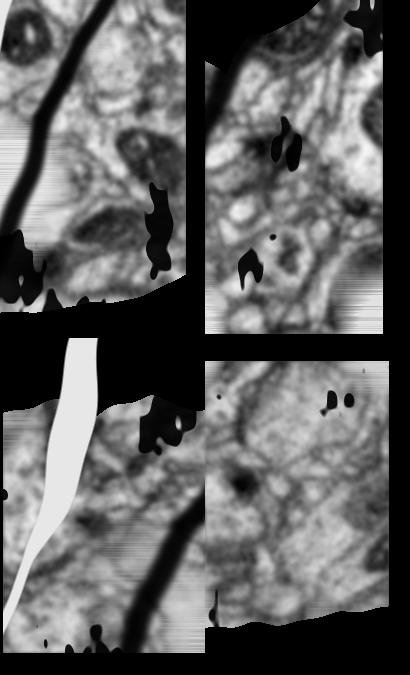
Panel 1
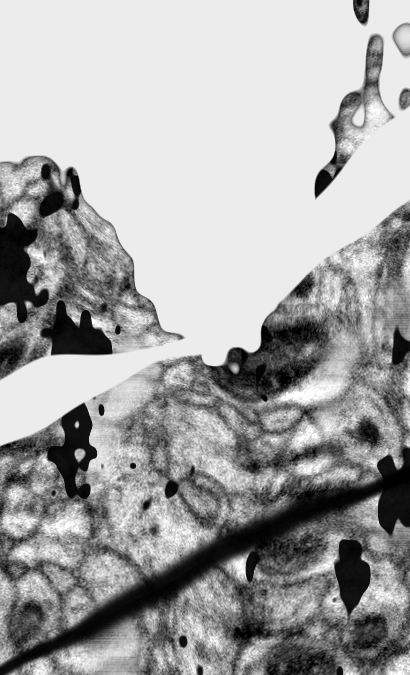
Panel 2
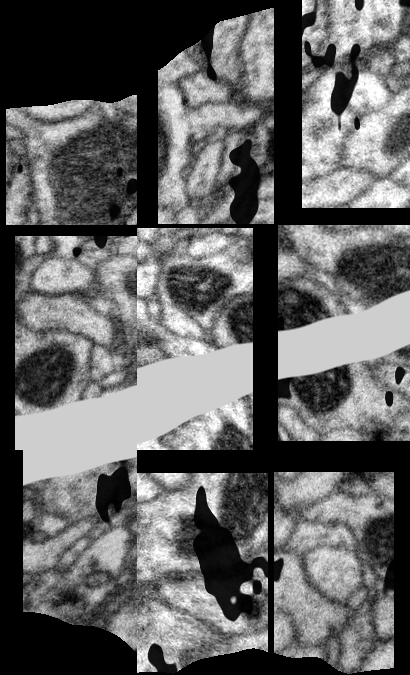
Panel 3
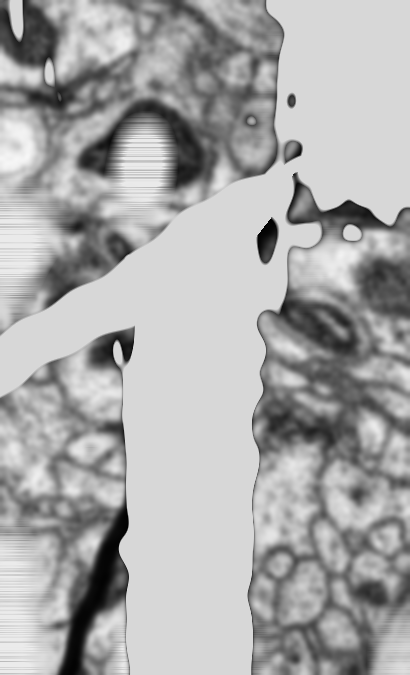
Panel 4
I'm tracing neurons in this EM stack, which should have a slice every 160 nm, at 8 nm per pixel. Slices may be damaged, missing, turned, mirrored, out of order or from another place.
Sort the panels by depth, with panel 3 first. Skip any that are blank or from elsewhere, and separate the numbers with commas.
3, 4, 2, 1

